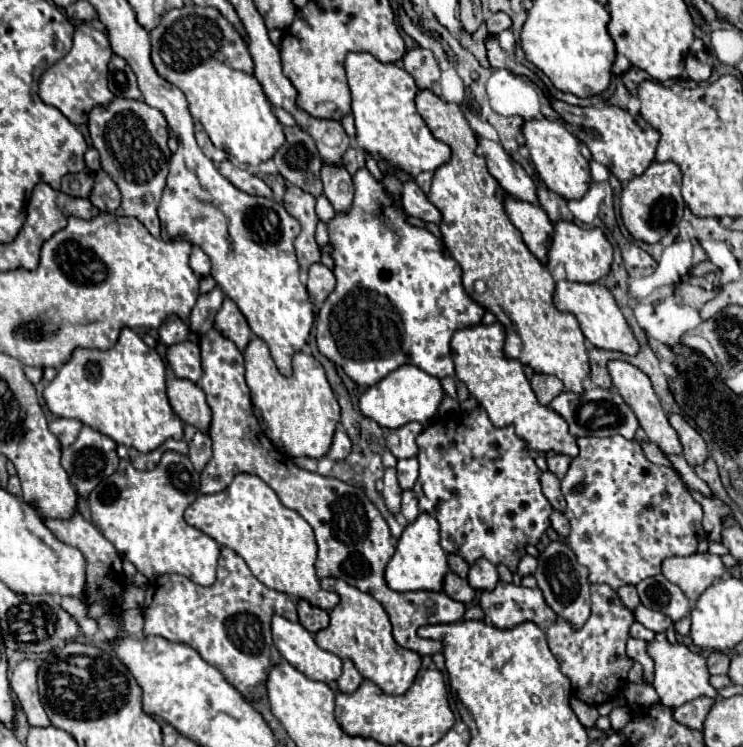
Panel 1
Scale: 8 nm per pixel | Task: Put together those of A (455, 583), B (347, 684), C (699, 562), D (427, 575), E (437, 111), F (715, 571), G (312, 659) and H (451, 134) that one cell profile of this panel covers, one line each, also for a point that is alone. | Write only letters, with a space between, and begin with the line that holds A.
A
B
C F
D
E H
G

